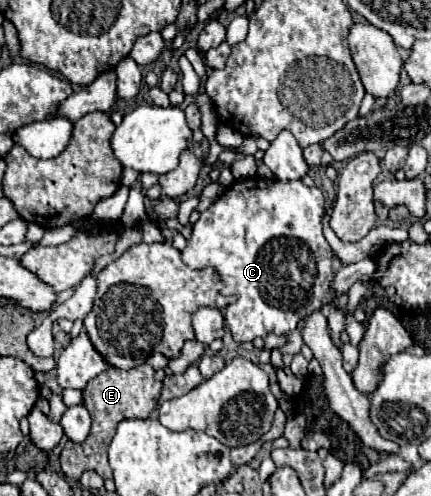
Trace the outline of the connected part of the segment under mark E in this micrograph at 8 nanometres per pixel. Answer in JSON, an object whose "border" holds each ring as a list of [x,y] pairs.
{"border":[[[140,364],[130,370],[112,366],[94,380],[90,380],[84,388],[84,406],[92,416],[92,430],[90,436],[82,443],[67,441],[60,454],[61,471],[64,472],[64,476],[68,480],[78,480],[84,470],[96,470],[104,480],[112,478],[106,450],[110,446],[118,422],[124,418],[150,418],[152,410],[158,404],[160,388],[162,382],[154,378],[154,368],[148,364]]]}

